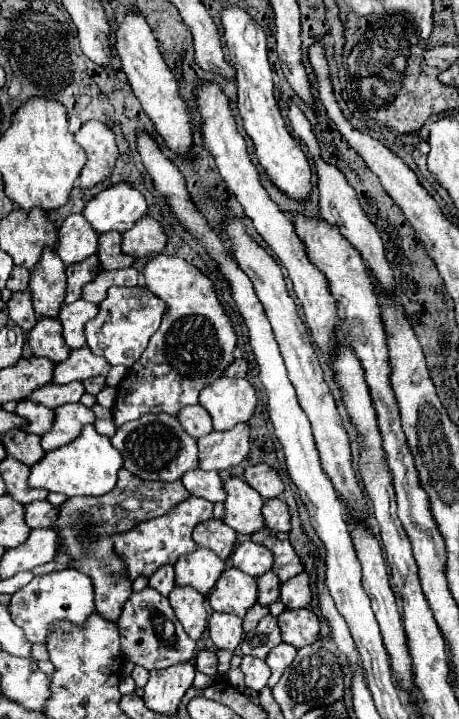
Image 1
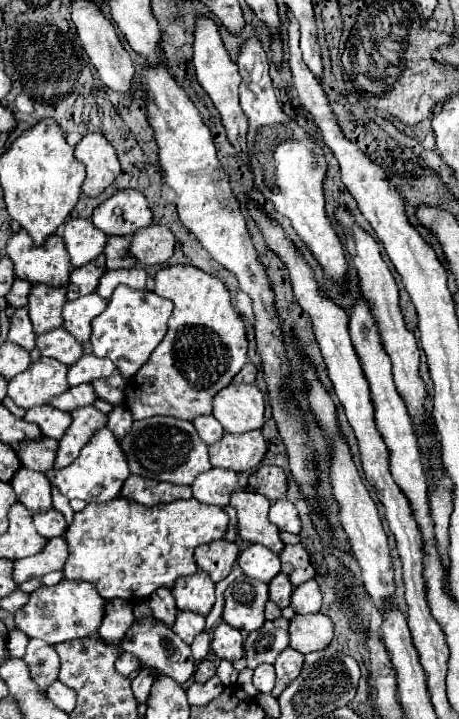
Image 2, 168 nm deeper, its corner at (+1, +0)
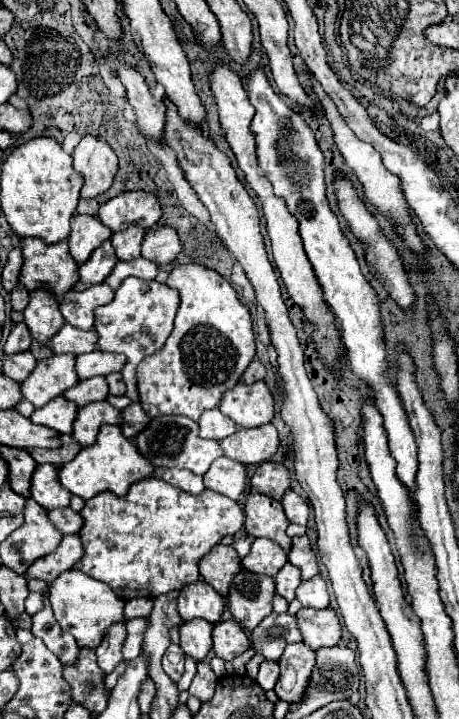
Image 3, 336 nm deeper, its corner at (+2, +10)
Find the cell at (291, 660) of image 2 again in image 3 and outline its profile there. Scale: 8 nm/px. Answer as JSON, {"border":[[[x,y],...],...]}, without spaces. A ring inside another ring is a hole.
{"border":[[[288,644],[280,658],[280,678],[274,686],[274,692],[280,700],[294,702],[302,698],[306,680],[314,668],[316,652],[306,648],[306,644]]]}

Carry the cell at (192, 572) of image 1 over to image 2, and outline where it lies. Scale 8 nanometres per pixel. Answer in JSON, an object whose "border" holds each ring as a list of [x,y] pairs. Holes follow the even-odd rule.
{"border":[[[199,570],[193,576],[179,578],[173,588],[173,596],[179,610],[207,616],[215,604],[215,584],[209,574]]]}

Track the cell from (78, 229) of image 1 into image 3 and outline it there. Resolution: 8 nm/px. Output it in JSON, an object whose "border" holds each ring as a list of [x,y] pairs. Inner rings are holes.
{"border":[[[74,214],[70,218],[70,236],[68,236],[68,246],[72,258],[82,264],[102,242],[106,242],[112,232],[106,228],[98,218],[94,216],[84,216],[84,214]]]}

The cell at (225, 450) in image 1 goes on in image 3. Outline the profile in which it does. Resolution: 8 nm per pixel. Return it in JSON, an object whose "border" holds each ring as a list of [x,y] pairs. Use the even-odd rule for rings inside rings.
{"border":[[[274,424],[258,428],[242,428],[232,436],[220,440],[224,456],[242,464],[260,464],[272,458],[278,450],[278,432]]]}

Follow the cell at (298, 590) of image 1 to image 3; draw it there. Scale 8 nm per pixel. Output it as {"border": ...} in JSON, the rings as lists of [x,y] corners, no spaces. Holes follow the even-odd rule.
{"border":[[[314,576],[302,582],[296,590],[296,598],[300,600],[302,606],[310,606],[310,608],[328,608],[330,604],[328,588],[322,576]]]}

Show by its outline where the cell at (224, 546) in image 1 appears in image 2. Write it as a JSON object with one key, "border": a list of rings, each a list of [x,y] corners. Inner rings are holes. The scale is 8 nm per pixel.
{"border":[[[215,540],[195,550],[197,566],[203,572],[207,572],[215,584],[229,576],[237,556],[239,556],[237,544],[227,542],[227,540]]]}

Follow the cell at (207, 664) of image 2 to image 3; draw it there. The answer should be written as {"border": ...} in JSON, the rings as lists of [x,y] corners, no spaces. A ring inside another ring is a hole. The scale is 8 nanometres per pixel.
{"border":[[[202,660],[202,662],[198,662],[198,672],[196,672],[196,676],[194,676],[192,684],[190,684],[190,694],[200,698],[202,702],[206,702],[206,700],[212,698],[216,682],[218,682],[218,678],[212,672],[210,664],[206,660]]]}

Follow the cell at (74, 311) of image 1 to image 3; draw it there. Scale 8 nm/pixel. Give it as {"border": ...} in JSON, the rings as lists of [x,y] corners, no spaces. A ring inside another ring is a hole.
{"border":[[[94,284],[92,288],[86,288],[82,292],[68,290],[64,294],[64,300],[60,304],[60,312],[66,318],[68,324],[80,328],[80,330],[92,330],[94,326],[94,310],[98,306],[104,306],[114,298],[114,292],[108,284]]]}

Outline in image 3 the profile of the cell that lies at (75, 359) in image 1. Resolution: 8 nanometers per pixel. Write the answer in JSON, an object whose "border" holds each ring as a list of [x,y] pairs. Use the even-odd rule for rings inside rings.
{"border":[[[94,350],[90,354],[80,354],[76,356],[76,374],[80,380],[92,378],[92,376],[106,376],[110,372],[120,372],[126,362],[126,356],[114,354],[114,352],[104,352],[104,350]]]}

